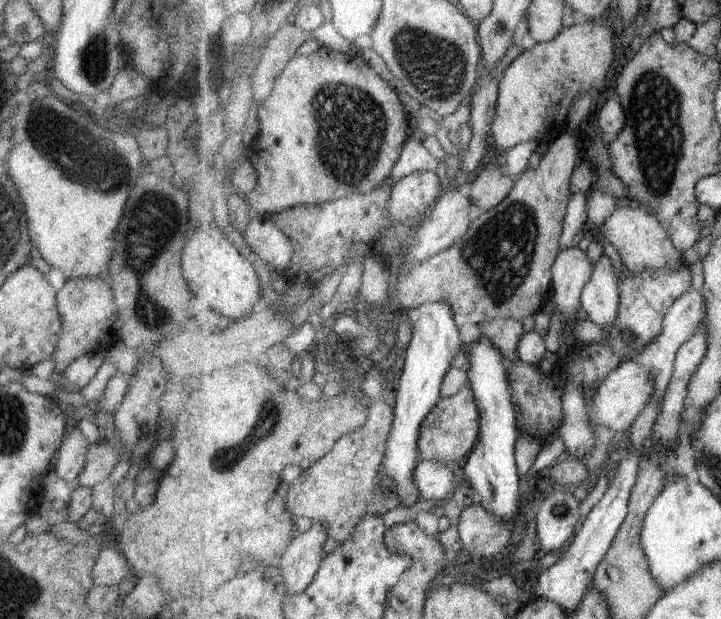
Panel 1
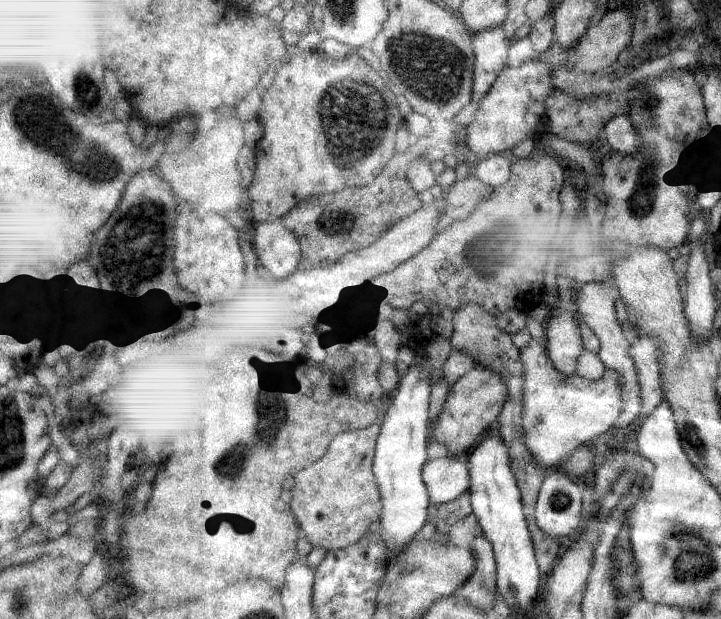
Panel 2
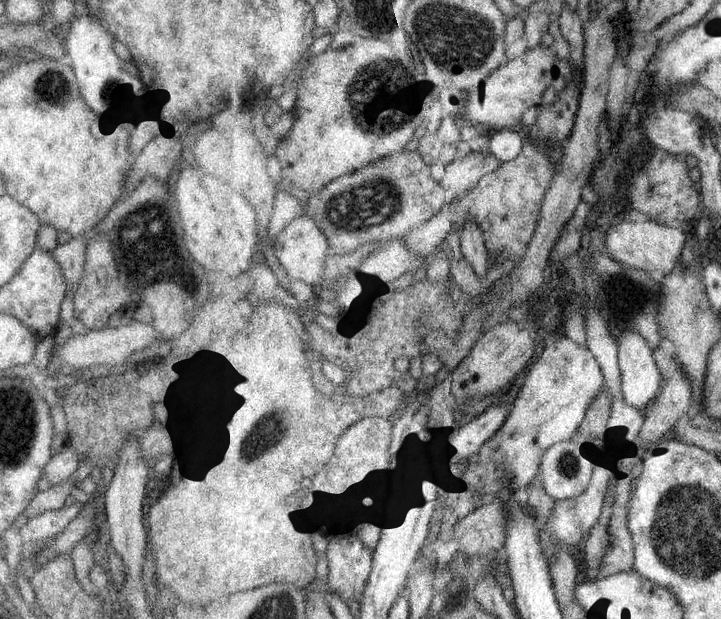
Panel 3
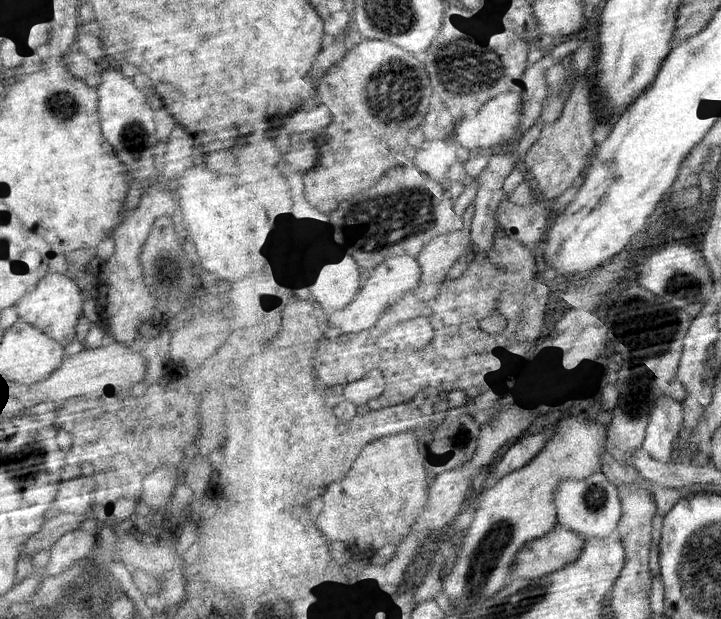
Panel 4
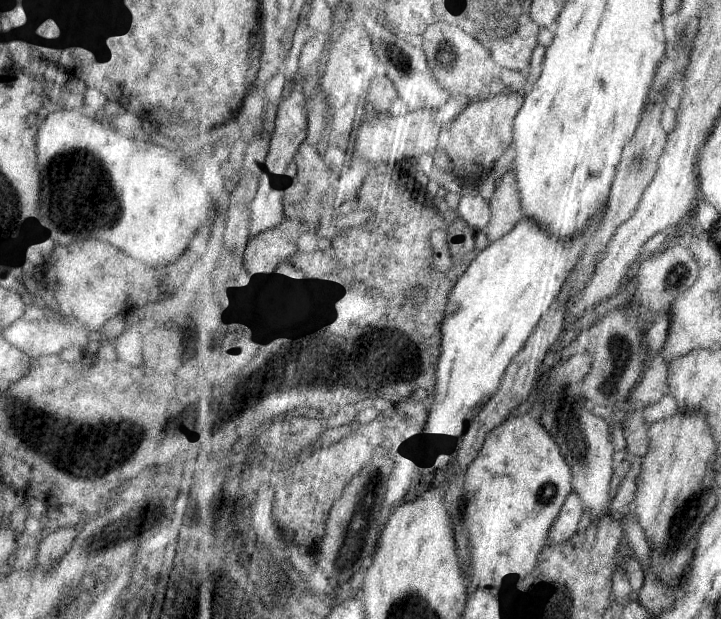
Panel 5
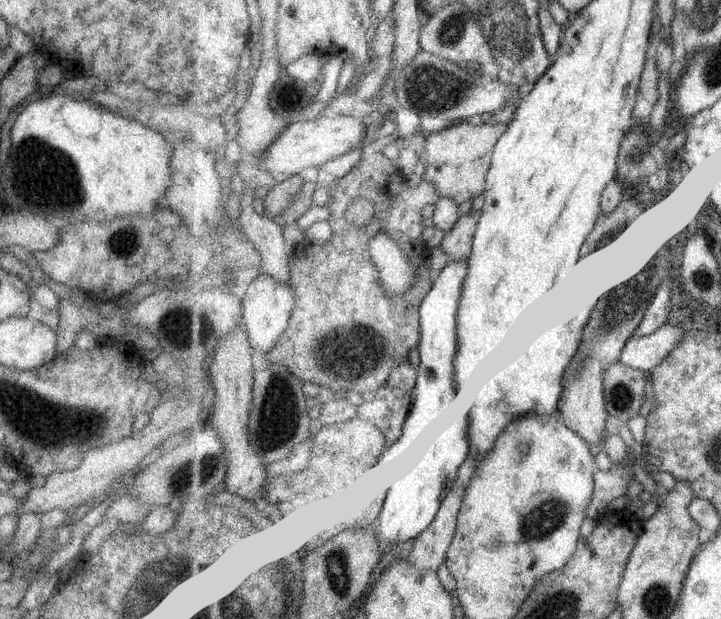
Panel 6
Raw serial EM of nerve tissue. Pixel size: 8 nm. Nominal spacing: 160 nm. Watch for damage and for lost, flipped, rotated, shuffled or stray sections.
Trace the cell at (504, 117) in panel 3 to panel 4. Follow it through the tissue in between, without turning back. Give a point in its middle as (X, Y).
(498, 121)

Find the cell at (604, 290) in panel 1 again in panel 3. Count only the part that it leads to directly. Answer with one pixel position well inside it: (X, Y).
(642, 380)

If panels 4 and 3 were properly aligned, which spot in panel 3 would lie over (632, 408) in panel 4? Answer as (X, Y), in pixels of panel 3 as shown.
(599, 370)

